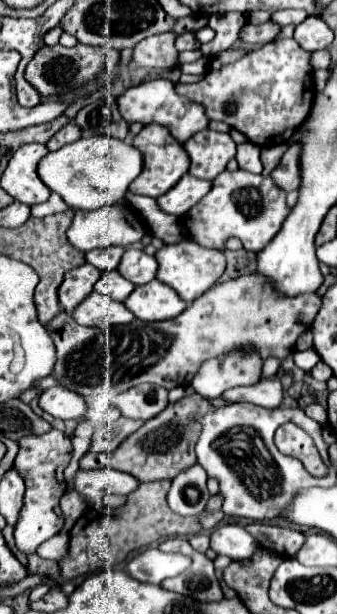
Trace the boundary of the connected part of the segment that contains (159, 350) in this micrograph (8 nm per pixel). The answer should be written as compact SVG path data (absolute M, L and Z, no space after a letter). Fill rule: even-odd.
M257 273L253 275L243 275L225 283L213 285L207 293L197 297L179 317L167 319L167 321L157 321L157 323L143 323L139 319L133 319L129 325L117 325L117 327L107 327L107 329L95 329L95 327L83 327L79 325L71 313L61 311L55 321L49 321L45 325L49 337L55 343L57 351L57 361L53 369L53 377L61 387L67 387L75 393L81 393L83 389L97 387L97 383L109 381L117 393L127 391L139 383L155 383L165 389L173 387L183 387L189 385L195 373L199 371L201 363L213 357L221 357L233 351L239 351L245 345L253 345L257 353L267 359L267 357L279 357L285 359L293 349L297 337L307 331L321 307L321 299L317 293L307 293L307 295L297 295L297 297L281 297L265 277L259 277Z

